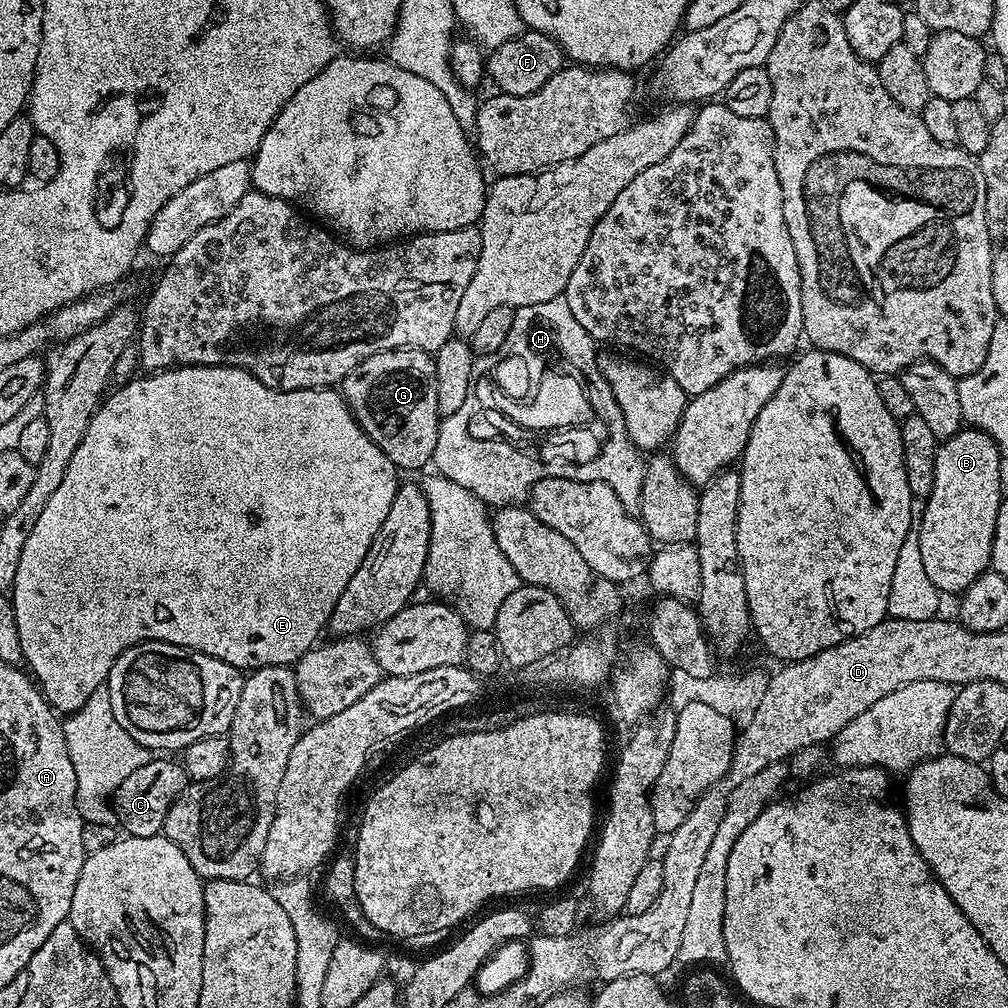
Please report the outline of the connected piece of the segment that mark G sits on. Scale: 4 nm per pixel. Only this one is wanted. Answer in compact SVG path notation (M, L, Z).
M395 348L379 352L354 366L354 370L350 370L350 374L346 374L346 378L340 381L338 388L346 407L352 412L354 423L368 435L369 440L376 443L386 458L390 458L393 469L409 468L416 472L432 464L442 417L437 404L436 362L429 353L417 348Z

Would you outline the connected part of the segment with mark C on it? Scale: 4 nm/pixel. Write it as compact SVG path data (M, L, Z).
M153 758L146 766L138 766L130 778L125 778L122 786L112 795L112 811L116 814L116 824L127 835L138 838L150 838L161 835L166 814L170 806L180 797L180 791L186 783L183 763L176 764L172 758Z

